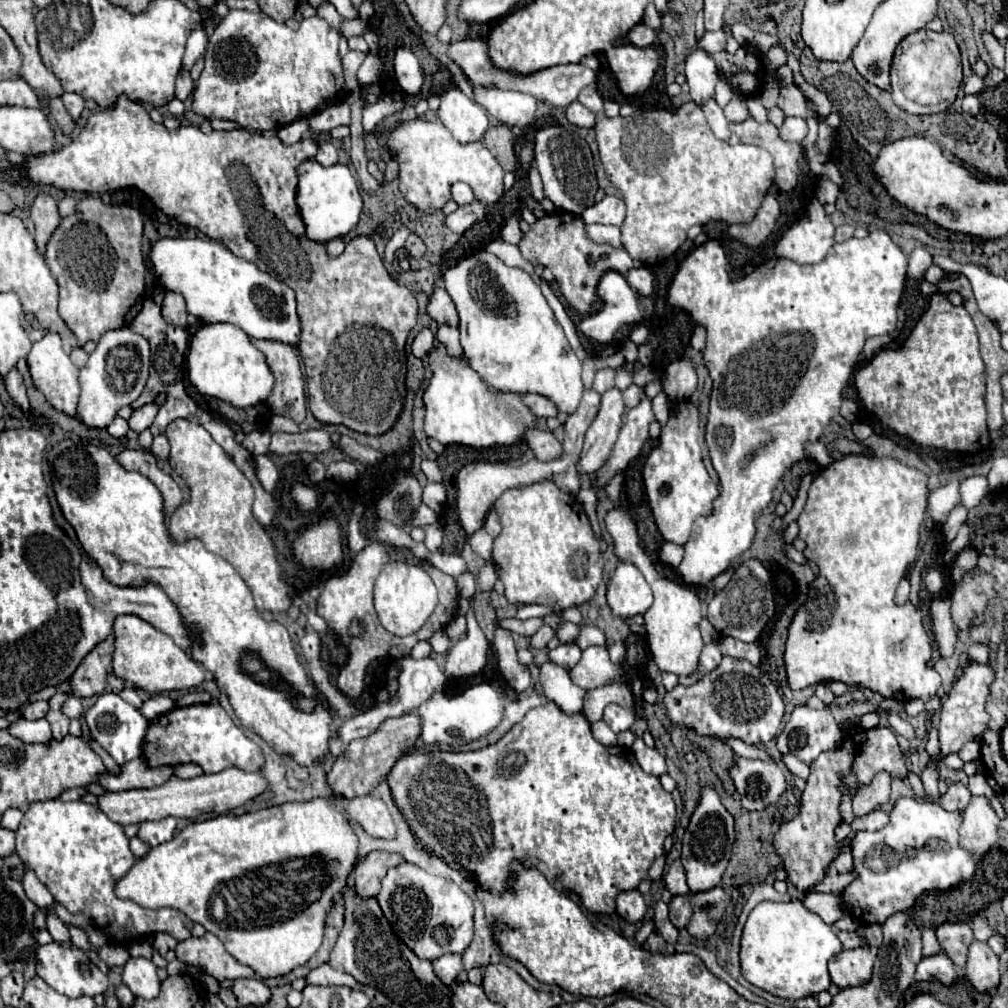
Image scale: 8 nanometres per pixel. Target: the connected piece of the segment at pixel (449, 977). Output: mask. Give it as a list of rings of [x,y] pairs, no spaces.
[[[447,953],[439,959],[435,959],[433,965],[435,965],[435,973],[439,975],[439,979],[443,979],[443,983],[447,983],[447,985],[451,985],[459,977],[459,973],[465,969],[463,957],[457,953]]]

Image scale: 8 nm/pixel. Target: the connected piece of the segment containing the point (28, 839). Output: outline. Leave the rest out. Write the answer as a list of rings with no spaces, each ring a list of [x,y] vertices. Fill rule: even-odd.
[[[35,801],[25,813],[17,831],[17,855],[23,865],[33,869],[39,881],[53,893],[53,897],[69,913],[85,913],[101,932],[125,947],[132,938],[149,933],[169,933],[177,941],[191,937],[175,909],[145,909],[133,901],[121,901],[115,897],[115,881],[121,879],[135,863],[129,849],[129,839],[123,827],[111,821],[99,807],[85,801]]]

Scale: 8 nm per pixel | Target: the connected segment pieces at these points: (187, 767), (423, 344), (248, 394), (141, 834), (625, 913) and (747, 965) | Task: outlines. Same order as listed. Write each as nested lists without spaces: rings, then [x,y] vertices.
[[[183,763],[183,765],[177,765],[177,775],[181,779],[193,779],[195,775],[201,775],[201,767],[195,763]]]
[[[423,329],[423,331],[413,339],[413,343],[411,343],[411,353],[413,353],[415,357],[427,355],[427,353],[431,351],[431,347],[433,347],[433,341],[435,341],[433,333],[431,333],[429,329]]]
[[[231,323],[203,325],[190,338],[187,372],[201,395],[217,397],[233,407],[249,407],[265,401],[275,385],[275,375],[269,369],[265,355],[249,341],[245,331]]]
[[[167,817],[167,819],[161,819],[161,821],[141,823],[139,831],[137,831],[137,837],[145,845],[147,845],[147,841],[153,845],[153,843],[169,841],[173,837],[173,831],[175,831],[175,817]]]
[[[633,889],[633,891],[623,891],[617,895],[617,913],[629,921],[629,923],[637,923],[643,919],[647,907],[645,907],[645,901],[643,901],[643,895]]]
[[[761,901],[751,913],[749,919],[743,927],[743,935],[741,935],[741,951],[739,951],[739,959],[741,959],[741,973],[743,977],[755,985],[761,987],[777,997],[783,999],[801,999],[801,997],[809,997],[809,995],[817,995],[825,989],[829,989],[831,985],[831,977],[827,971],[827,961],[831,959],[831,955],[839,953],[843,947],[833,931],[831,925],[825,925],[821,921],[819,915],[811,913],[805,909],[805,905],[801,901],[787,901],[787,903],[775,903],[775,901]]]

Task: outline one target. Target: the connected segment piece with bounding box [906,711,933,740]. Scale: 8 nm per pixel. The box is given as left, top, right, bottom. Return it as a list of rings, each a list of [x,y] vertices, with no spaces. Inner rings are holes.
[[[922,711],[919,715],[917,715],[917,717],[906,717],[915,729],[916,739],[924,740],[927,737],[928,731],[925,727],[925,722],[923,722],[923,719],[931,719],[932,716],[932,714]]]

